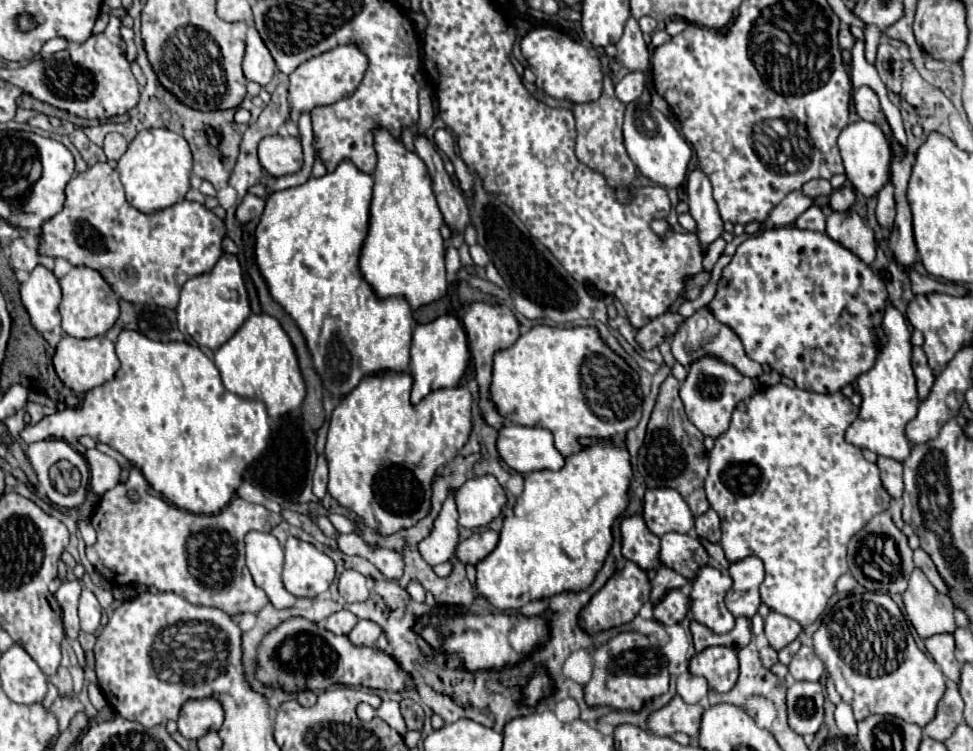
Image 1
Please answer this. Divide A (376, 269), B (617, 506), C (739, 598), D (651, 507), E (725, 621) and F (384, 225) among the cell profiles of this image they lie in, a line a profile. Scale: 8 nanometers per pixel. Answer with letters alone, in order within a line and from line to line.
A F
B
C
D
E

